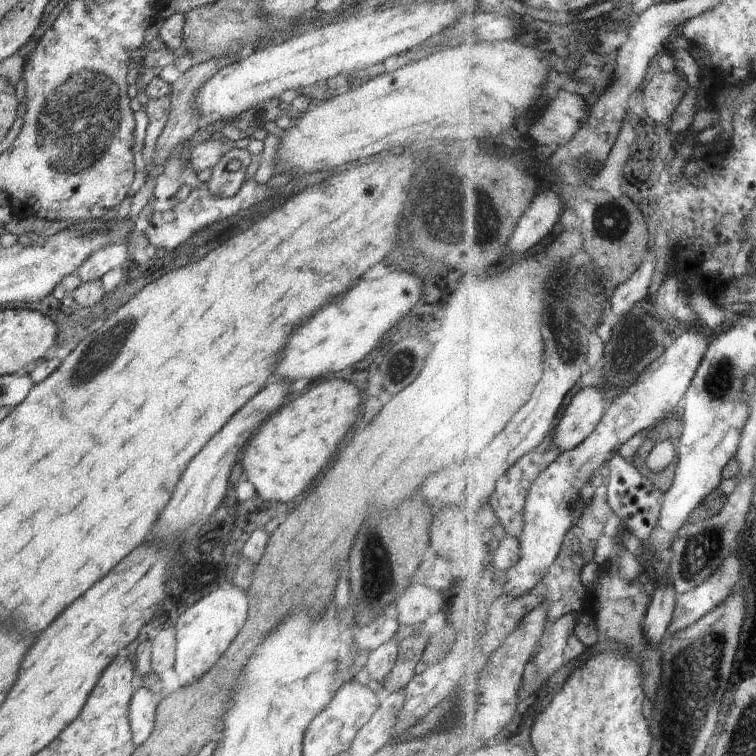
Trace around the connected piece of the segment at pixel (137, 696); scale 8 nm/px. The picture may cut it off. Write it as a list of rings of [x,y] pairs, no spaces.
[[[144,686],[133,692],[130,701],[129,723],[136,746],[150,740],[154,728],[158,702],[153,694],[153,691]]]

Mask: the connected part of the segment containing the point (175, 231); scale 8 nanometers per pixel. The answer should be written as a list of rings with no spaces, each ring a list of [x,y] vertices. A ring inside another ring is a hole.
[[[184,141],[182,146],[176,147],[170,153],[170,156],[163,164],[162,172],[156,176],[156,184],[149,200],[153,210],[152,218],[150,218],[150,224],[142,232],[155,248],[174,250],[198,230],[202,230],[205,226],[218,222],[218,220],[234,216],[240,210],[246,210],[252,204],[262,202],[268,196],[268,190],[270,190],[268,185],[259,185],[254,181],[254,178],[245,180],[234,196],[222,198],[214,196],[209,191],[207,183],[198,180],[197,172],[189,161],[191,150],[190,141]],[[181,186],[190,186],[192,188],[192,191],[184,201],[178,201],[174,197]]]

